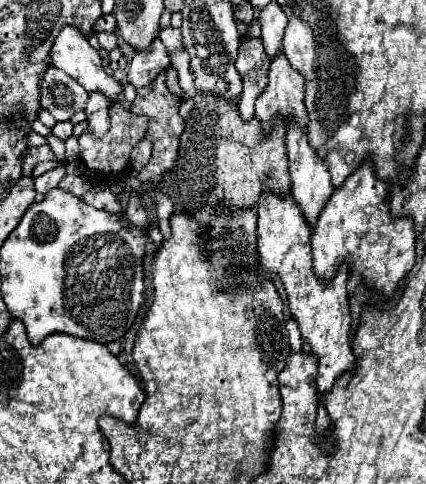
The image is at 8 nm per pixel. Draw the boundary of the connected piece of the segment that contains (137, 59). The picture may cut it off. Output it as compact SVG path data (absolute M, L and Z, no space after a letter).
M157 38L149 46L149 52L135 52L129 64L129 84L143 88L153 82L153 78L165 68L169 68L169 56L165 52L165 46Z

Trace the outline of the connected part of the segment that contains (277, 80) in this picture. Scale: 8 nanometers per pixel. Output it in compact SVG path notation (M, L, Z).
M279 52L273 56L269 68L269 82L265 92L255 102L255 116L261 120L263 132L269 132L275 116L295 116L295 120L305 128L307 126L307 110L305 110L305 76L293 70L287 56Z

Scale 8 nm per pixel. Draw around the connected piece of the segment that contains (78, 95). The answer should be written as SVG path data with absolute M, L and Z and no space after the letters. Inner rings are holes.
M47 66L41 80L41 106L53 114L55 120L69 120L75 112L83 110L87 92L65 72Z

